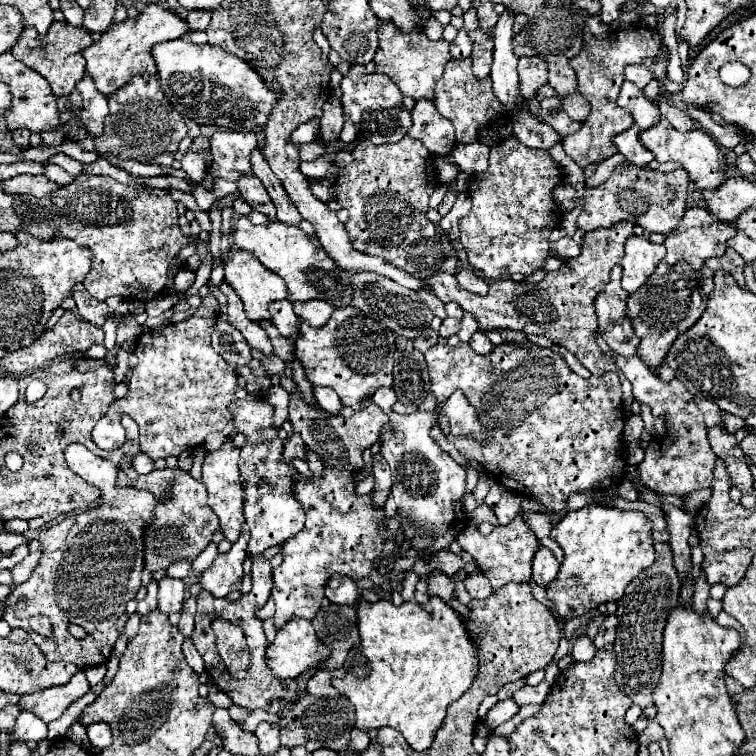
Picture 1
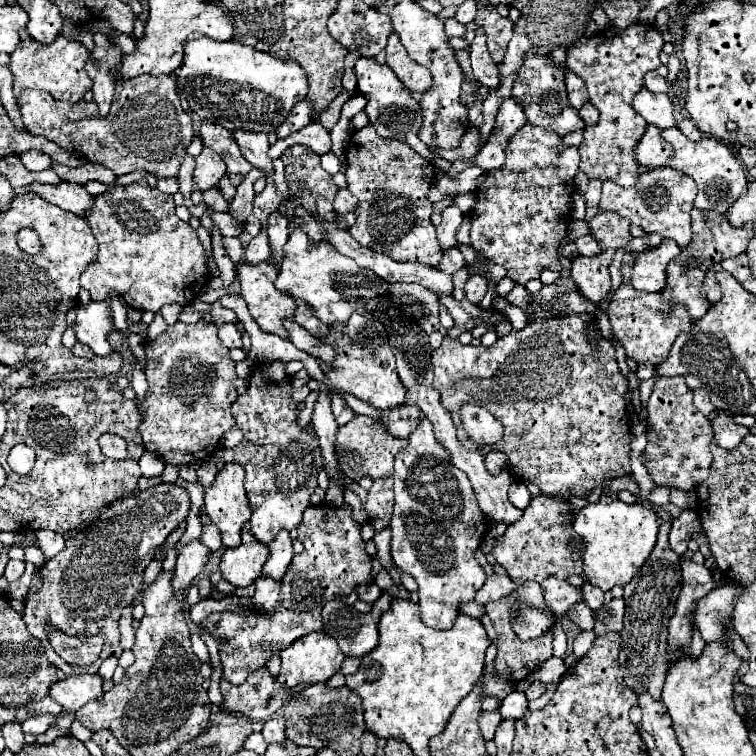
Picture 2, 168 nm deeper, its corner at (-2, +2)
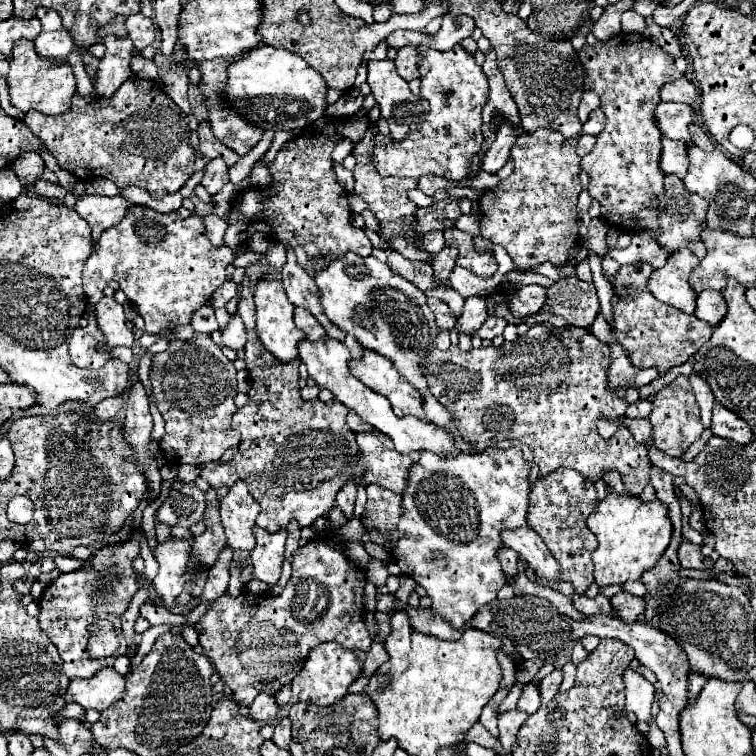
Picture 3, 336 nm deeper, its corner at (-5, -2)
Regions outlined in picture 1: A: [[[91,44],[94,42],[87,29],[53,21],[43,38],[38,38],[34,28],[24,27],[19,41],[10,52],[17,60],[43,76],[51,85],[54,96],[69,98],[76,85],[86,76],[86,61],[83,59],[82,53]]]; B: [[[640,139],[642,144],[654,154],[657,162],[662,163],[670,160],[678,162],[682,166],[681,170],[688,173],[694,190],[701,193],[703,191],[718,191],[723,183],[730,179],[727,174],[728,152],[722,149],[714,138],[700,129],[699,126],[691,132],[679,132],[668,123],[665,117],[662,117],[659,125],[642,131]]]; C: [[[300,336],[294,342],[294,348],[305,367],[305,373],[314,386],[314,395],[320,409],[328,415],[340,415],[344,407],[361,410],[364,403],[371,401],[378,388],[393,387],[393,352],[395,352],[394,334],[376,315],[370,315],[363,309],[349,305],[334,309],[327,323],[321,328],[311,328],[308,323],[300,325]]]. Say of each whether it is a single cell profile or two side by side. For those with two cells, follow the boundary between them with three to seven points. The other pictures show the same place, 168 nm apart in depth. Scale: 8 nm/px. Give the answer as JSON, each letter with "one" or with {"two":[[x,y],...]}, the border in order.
{"A":"one","B":"one","C":{"two":[[314,387],[330,387],[344,406]]}}

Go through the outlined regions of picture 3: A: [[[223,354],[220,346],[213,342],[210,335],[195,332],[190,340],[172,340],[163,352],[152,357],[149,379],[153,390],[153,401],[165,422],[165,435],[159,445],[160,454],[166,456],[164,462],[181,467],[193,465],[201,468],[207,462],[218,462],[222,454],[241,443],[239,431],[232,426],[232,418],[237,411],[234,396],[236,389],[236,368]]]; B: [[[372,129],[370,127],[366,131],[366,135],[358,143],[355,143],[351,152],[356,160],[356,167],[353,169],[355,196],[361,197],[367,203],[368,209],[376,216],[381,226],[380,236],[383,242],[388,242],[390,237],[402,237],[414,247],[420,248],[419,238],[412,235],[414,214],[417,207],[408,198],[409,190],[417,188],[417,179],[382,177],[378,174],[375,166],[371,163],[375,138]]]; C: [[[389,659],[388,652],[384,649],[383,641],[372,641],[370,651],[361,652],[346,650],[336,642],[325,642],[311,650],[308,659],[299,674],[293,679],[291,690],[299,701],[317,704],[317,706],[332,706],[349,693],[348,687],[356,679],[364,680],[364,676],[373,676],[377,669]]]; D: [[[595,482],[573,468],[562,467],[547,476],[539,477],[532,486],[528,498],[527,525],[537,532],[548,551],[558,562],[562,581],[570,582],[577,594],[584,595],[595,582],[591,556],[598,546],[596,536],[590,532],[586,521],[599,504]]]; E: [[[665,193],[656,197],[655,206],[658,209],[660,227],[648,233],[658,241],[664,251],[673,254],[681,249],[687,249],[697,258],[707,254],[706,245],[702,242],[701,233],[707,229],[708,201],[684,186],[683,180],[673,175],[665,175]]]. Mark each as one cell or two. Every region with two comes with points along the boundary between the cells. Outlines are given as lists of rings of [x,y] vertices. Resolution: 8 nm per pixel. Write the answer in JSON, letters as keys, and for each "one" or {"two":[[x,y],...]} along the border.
{"A":"one","B":"one","C":{"two":[[355,652],[362,665],[358,678]]},"D":"one","E":"one"}

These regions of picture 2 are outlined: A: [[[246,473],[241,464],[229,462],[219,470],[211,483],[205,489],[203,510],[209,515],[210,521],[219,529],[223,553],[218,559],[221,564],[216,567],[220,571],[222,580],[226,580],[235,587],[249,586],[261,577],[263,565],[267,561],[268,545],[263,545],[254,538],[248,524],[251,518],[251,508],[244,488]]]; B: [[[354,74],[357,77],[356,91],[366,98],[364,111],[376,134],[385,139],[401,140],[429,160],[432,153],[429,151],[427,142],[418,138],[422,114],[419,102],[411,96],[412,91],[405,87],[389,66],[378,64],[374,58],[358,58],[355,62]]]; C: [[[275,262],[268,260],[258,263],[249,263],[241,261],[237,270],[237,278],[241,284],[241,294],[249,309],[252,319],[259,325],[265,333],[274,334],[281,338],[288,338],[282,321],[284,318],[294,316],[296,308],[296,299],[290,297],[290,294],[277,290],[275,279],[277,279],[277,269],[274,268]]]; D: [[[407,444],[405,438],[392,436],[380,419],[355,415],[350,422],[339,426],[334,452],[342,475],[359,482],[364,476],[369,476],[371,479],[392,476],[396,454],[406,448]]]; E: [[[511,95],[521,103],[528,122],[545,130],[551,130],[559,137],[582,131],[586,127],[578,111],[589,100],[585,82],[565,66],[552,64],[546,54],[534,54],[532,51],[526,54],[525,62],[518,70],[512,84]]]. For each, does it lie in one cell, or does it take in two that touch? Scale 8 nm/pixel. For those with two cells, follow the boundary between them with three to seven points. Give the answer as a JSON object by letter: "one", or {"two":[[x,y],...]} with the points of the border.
{"A":{"two":[[247,525],[240,531],[239,543],[235,546],[224,548]]},"B":"one","C":"one","D":"one","E":{"two":[[566,69],[563,76],[566,95],[568,100],[578,108]]}}

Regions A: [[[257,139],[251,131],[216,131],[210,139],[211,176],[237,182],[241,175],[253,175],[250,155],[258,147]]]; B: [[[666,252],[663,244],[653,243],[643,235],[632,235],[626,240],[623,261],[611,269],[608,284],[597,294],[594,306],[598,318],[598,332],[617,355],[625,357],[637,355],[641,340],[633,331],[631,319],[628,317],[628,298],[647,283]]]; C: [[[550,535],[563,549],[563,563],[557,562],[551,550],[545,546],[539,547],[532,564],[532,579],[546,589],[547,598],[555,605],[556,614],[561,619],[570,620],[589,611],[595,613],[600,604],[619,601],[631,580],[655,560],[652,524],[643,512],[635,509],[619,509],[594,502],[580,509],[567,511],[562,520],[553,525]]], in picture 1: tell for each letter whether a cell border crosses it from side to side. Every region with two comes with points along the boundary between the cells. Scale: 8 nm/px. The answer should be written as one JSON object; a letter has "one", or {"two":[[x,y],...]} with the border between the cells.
{"A":"one","B":{"two":[[621,265],[620,283],[630,294]]},"C":{"two":[[560,563],[557,578],[545,588]]}}

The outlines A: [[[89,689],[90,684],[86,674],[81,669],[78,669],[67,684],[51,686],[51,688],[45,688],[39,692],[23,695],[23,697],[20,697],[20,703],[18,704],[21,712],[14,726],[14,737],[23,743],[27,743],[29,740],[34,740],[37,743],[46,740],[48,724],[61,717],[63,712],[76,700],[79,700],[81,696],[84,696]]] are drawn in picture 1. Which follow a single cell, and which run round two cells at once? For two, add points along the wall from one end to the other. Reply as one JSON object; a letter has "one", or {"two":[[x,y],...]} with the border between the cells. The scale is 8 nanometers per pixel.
{"A":{"two":[[21,710],[28,709],[32,711],[47,724]]}}

